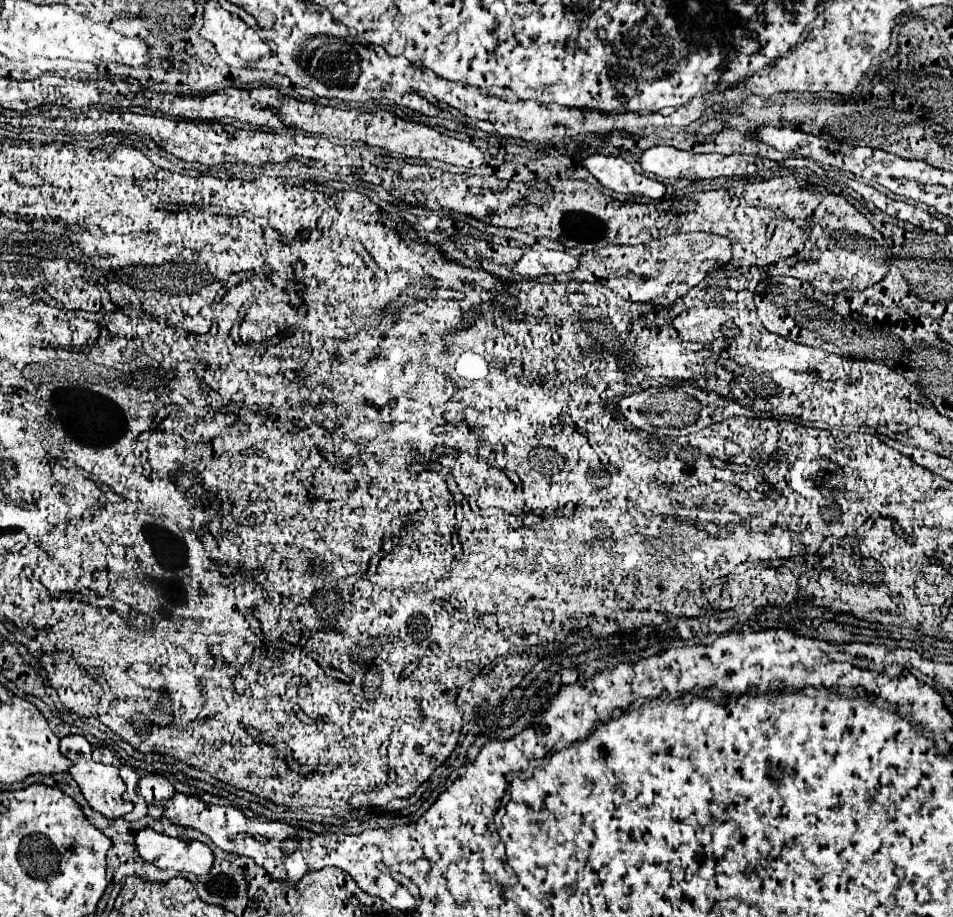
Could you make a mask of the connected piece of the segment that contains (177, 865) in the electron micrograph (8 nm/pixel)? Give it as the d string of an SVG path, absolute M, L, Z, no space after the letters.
M146 827L134 837L140 857L160 869L206 875L214 863L212 849L200 841L182 841Z

